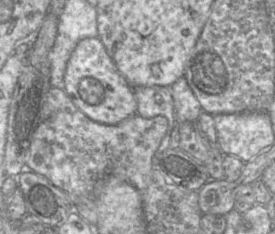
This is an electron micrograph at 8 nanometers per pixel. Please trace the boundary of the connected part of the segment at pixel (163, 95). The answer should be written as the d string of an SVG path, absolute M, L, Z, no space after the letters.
M135 86L131 88L137 101L138 115L146 119L164 116L168 120L167 133L155 153L155 157L159 158L161 153L169 149L172 130L177 124L171 88L164 86Z

